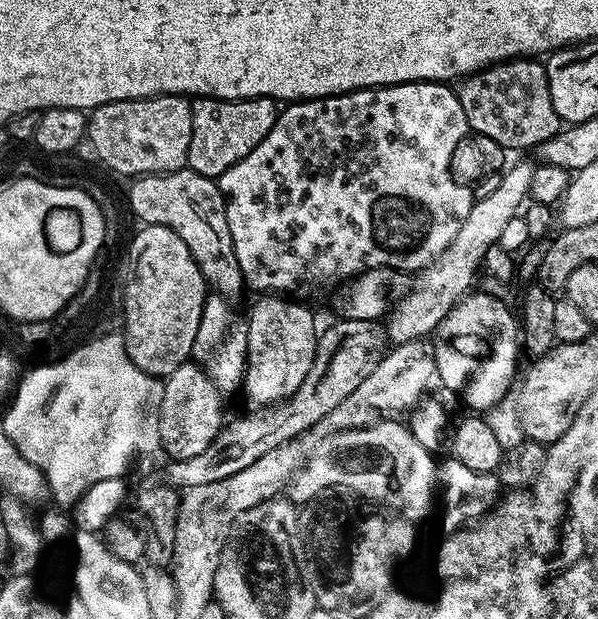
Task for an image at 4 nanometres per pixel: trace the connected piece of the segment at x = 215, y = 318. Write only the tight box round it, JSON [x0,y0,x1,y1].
[193,294,248,397]

